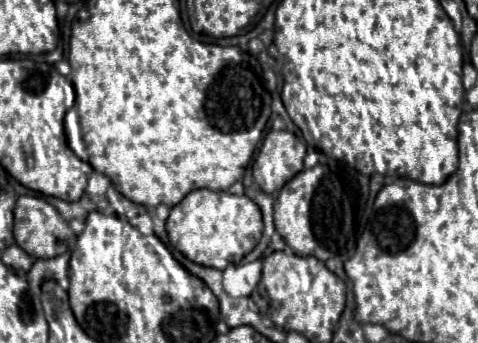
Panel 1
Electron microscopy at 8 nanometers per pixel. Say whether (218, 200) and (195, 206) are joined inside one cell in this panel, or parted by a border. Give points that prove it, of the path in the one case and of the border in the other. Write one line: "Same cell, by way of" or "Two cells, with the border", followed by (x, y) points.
Same cell, by way of (205, 210)

